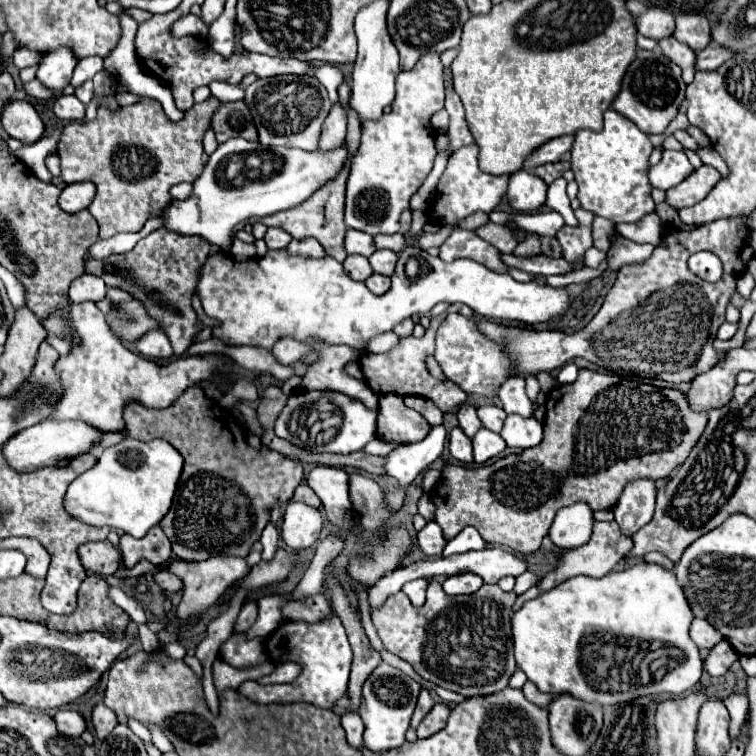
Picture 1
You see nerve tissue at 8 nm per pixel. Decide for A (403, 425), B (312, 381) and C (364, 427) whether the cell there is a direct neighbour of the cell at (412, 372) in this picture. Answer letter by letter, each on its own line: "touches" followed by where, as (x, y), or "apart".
A: touches (391, 392)
B: touches (370, 387)
C: apart

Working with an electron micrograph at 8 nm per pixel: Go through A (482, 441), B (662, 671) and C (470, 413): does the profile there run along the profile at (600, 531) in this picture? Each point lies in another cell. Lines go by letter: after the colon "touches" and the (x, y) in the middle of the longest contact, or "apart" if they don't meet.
A: apart
B: touches (578, 575)
C: apart

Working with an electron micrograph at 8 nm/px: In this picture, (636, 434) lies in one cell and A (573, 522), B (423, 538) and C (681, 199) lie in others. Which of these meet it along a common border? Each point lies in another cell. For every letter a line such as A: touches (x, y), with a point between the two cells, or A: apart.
A: touches (566, 506)
B: touches (441, 530)
C: apart

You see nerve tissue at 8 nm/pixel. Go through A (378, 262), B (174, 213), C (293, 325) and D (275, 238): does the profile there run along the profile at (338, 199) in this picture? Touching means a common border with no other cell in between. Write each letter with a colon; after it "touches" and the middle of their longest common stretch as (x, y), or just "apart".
A: apart
B: touches (308, 198)
C: touches (332, 257)
D: touches (282, 229)

